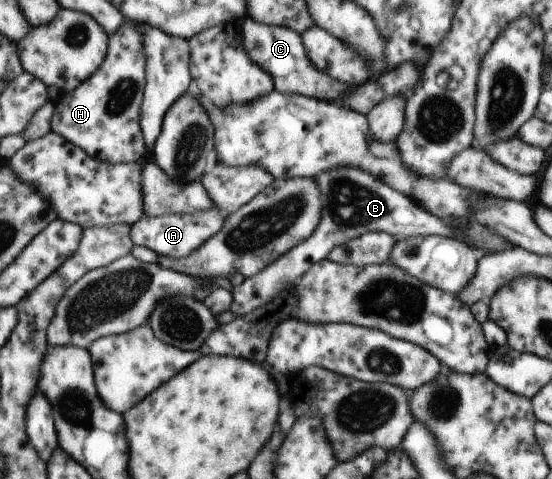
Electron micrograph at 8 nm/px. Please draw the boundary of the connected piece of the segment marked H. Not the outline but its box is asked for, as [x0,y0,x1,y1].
[51,19,147,164]

